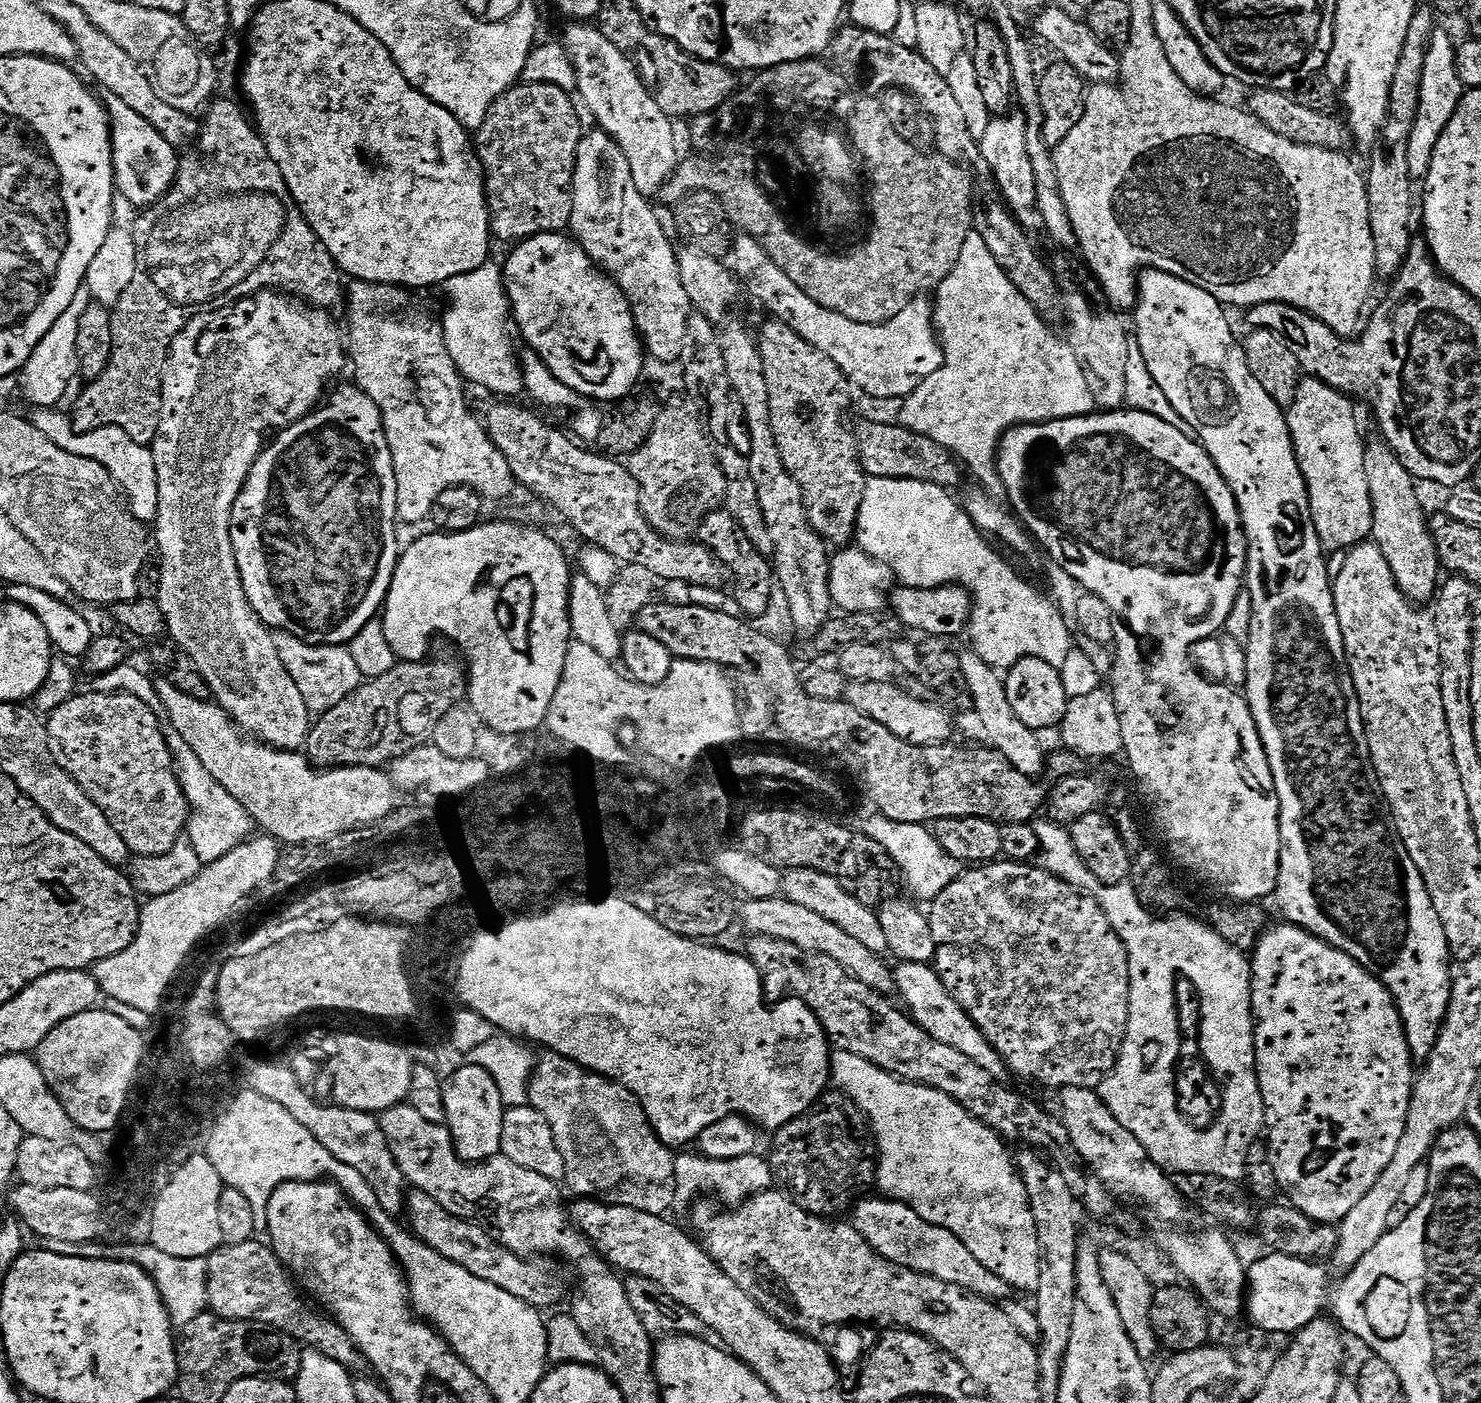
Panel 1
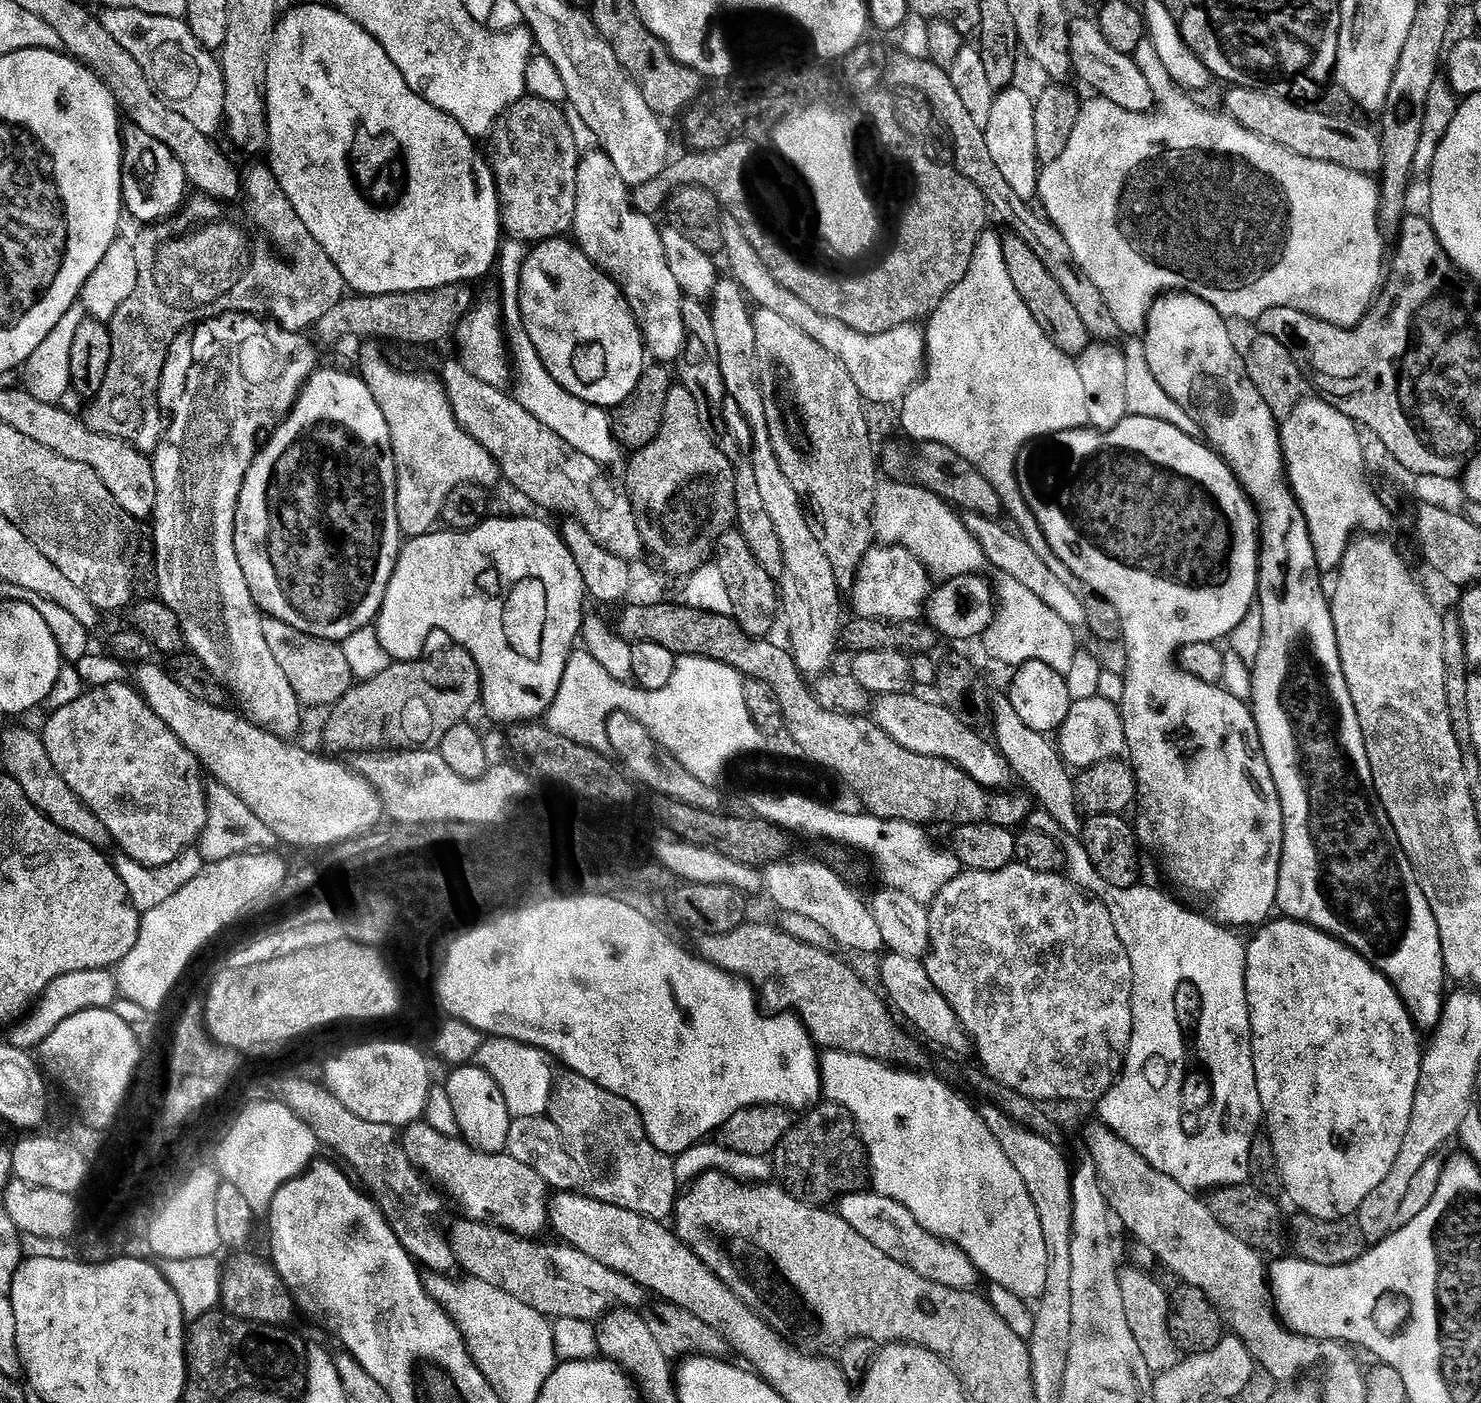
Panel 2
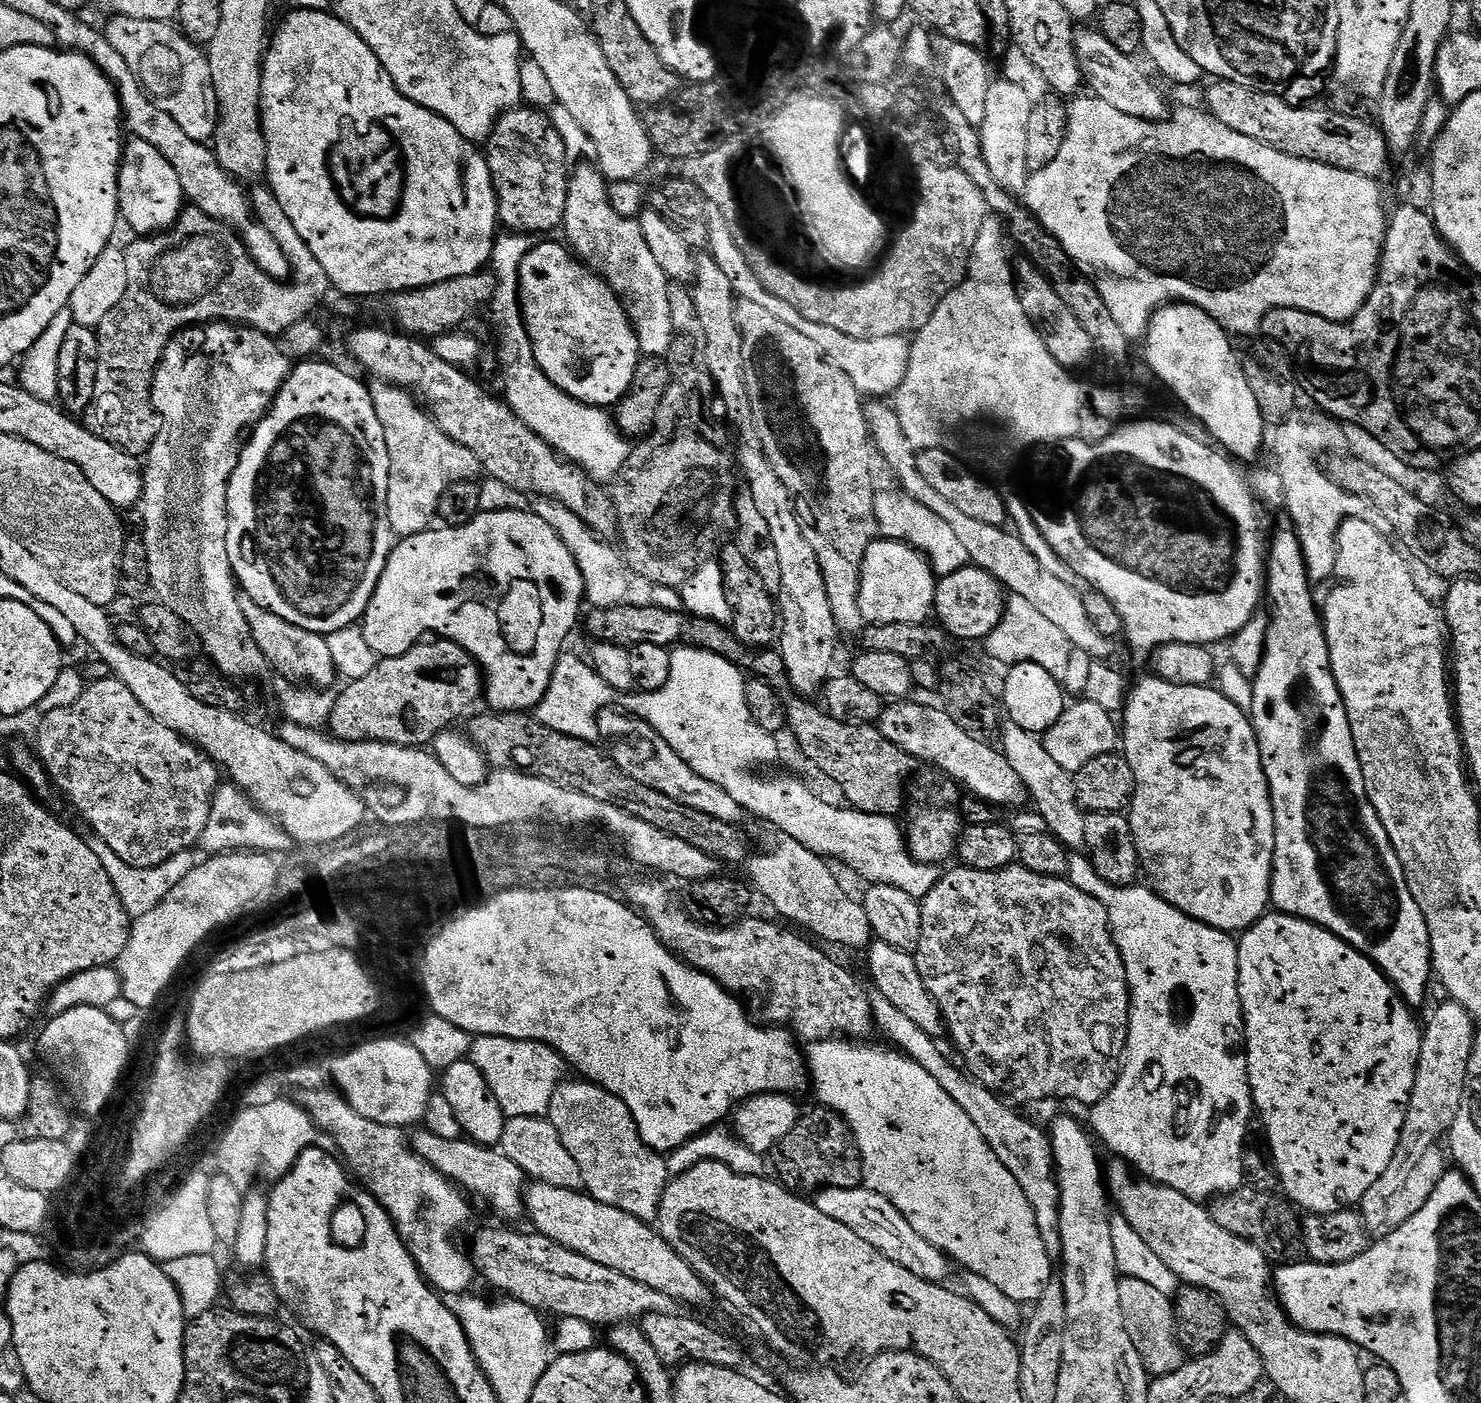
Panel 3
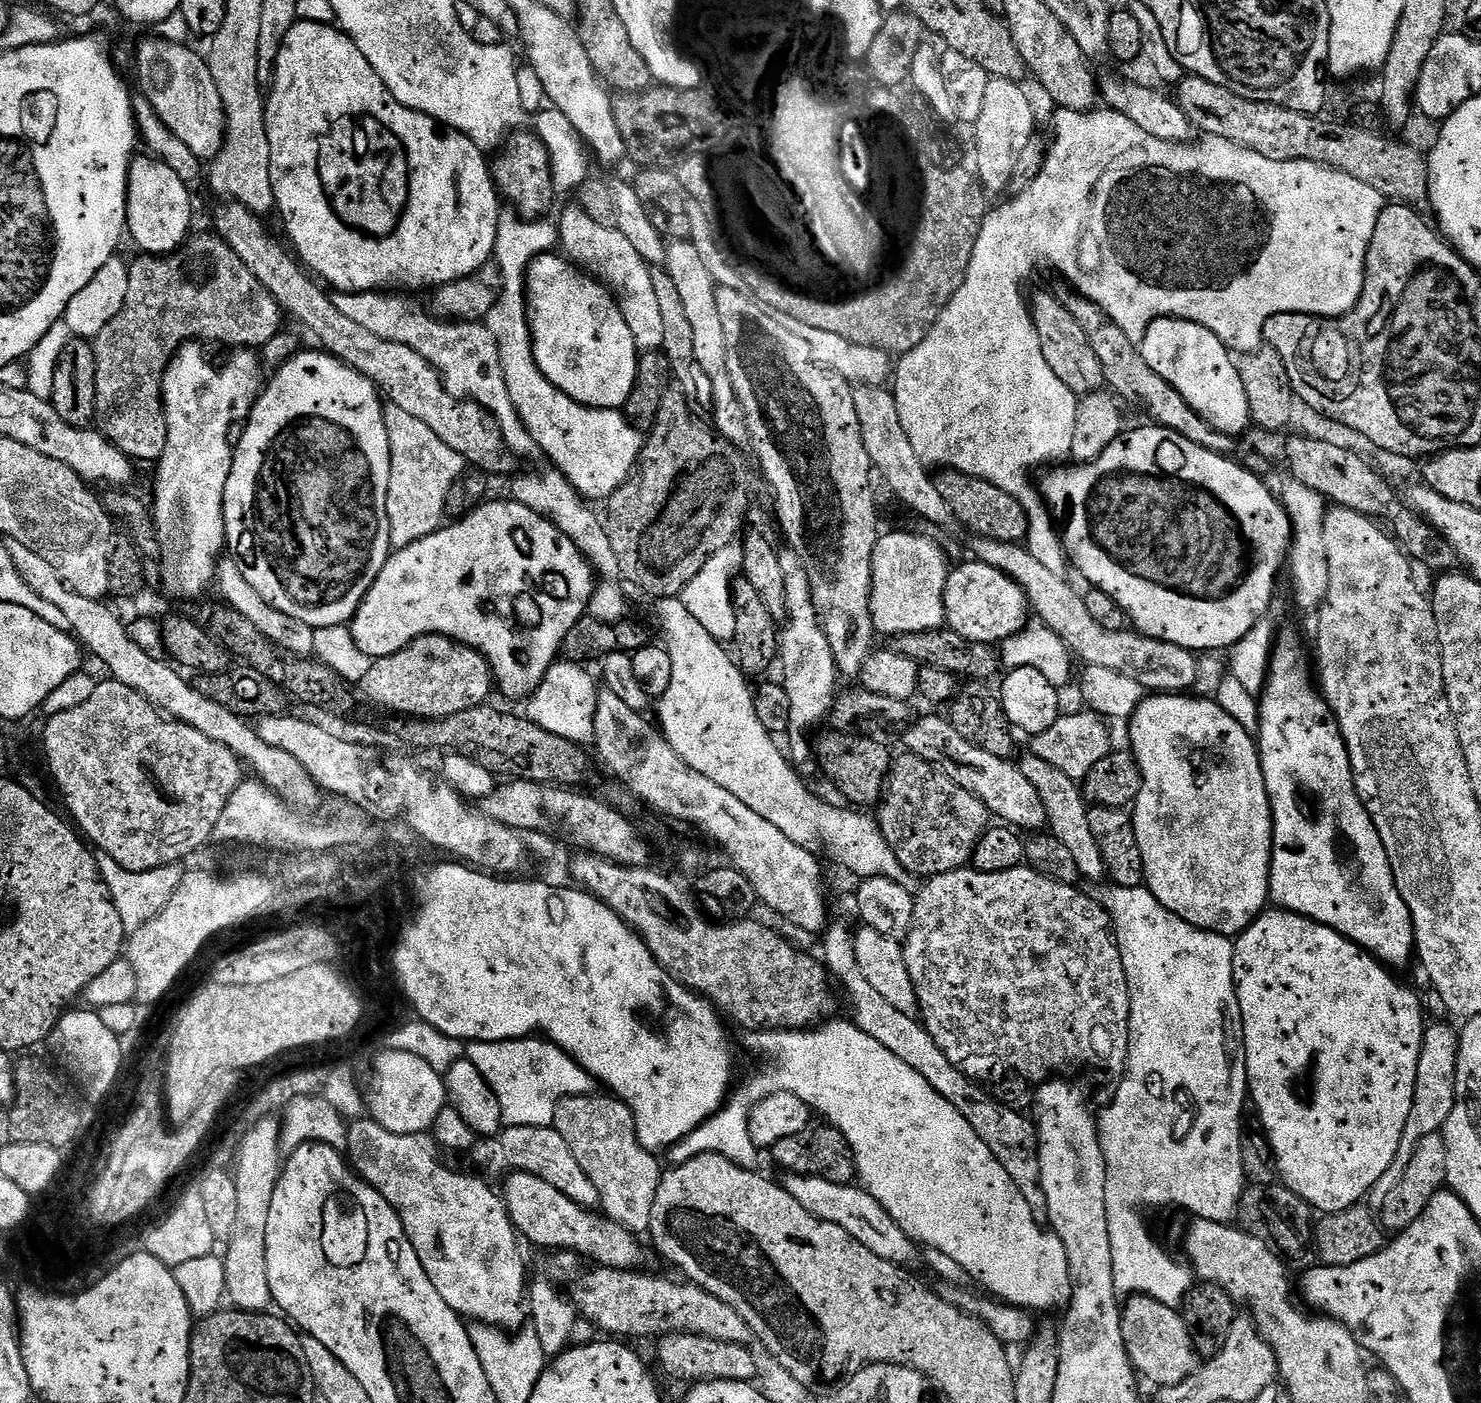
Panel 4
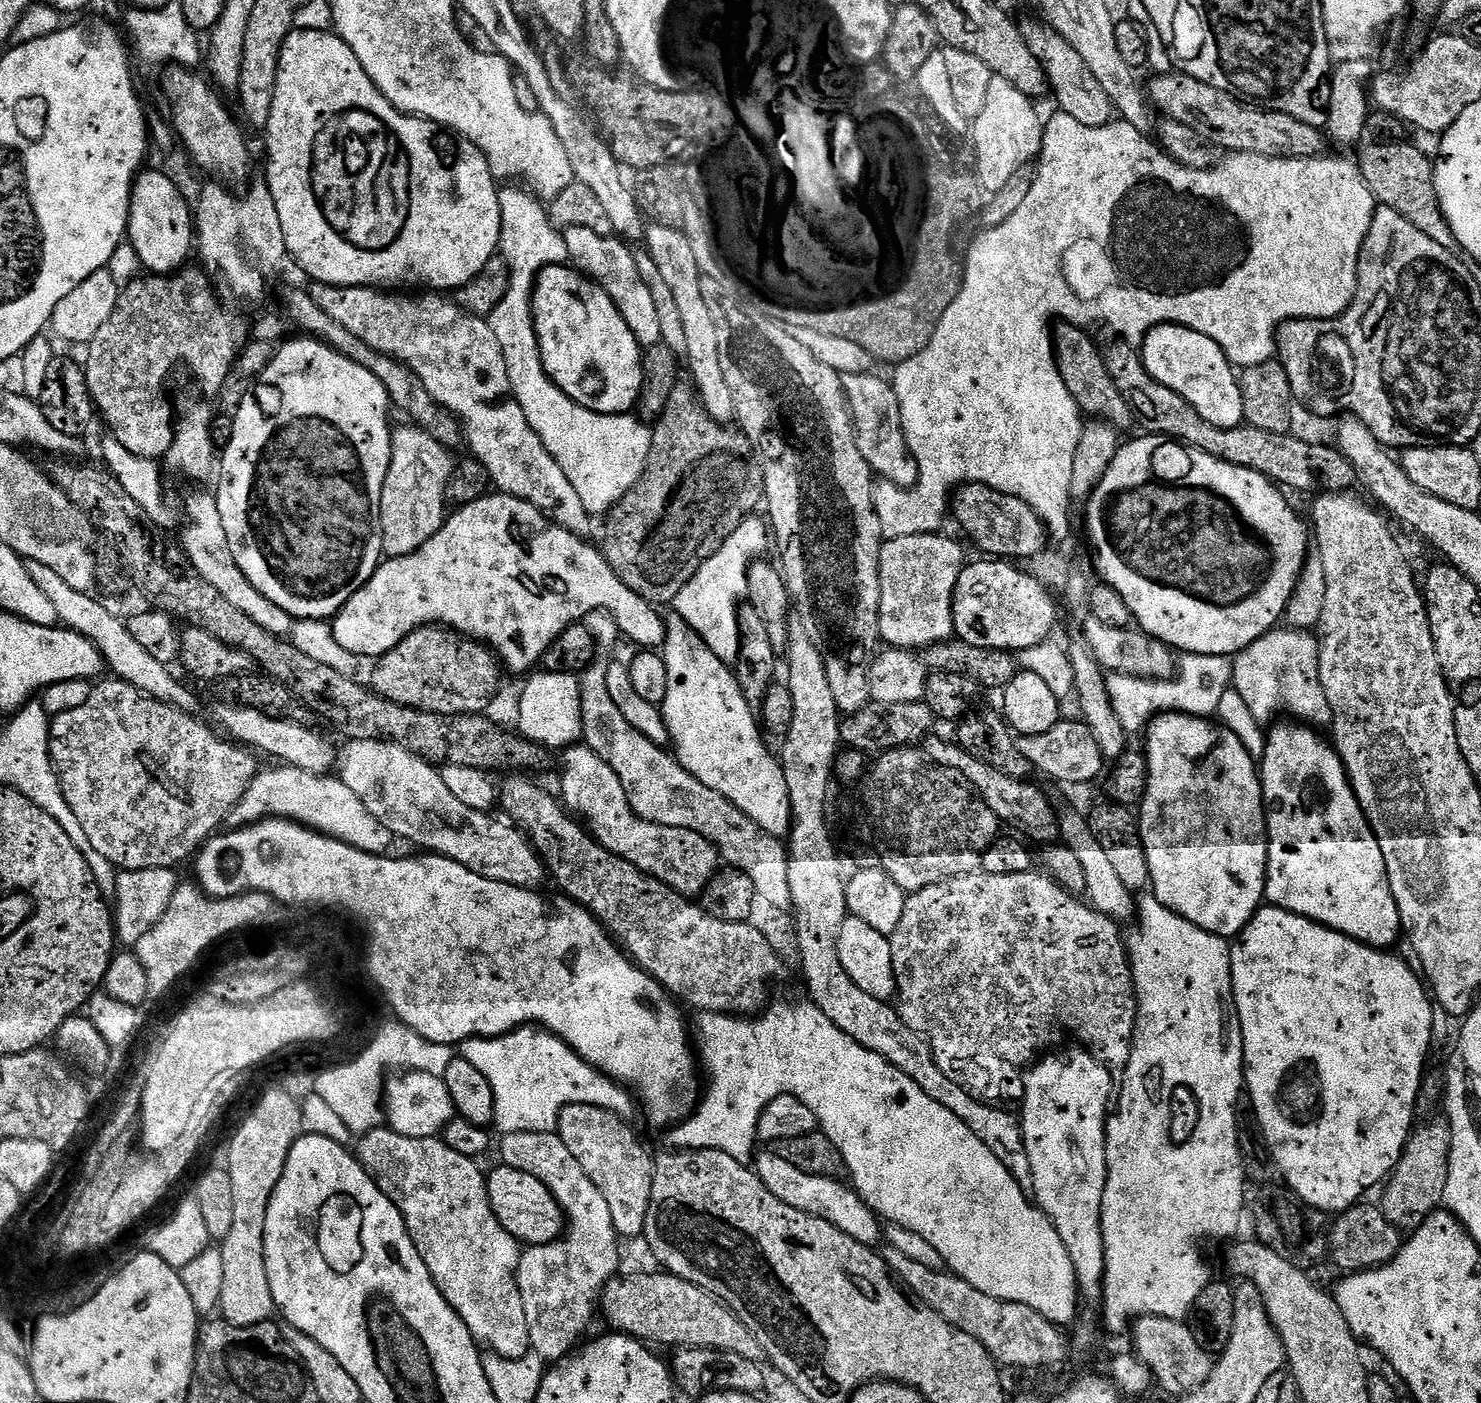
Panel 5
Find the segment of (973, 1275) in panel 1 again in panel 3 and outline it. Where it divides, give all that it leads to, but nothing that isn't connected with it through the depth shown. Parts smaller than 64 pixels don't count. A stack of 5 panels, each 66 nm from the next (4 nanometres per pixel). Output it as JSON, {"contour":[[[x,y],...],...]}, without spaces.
{"contour":[[[861,1186],[859,1188],[824,1188],[815,1195],[815,1206],[828,1218],[834,1218],[857,1234],[858,1238],[873,1246],[879,1253],[885,1254],[890,1262],[905,1267],[910,1274],[929,1281],[931,1284],[947,1283],[954,1269],[953,1263],[944,1252],[932,1246],[921,1235],[915,1233],[914,1228],[907,1222],[896,1206],[884,1195],[870,1191]]]}

